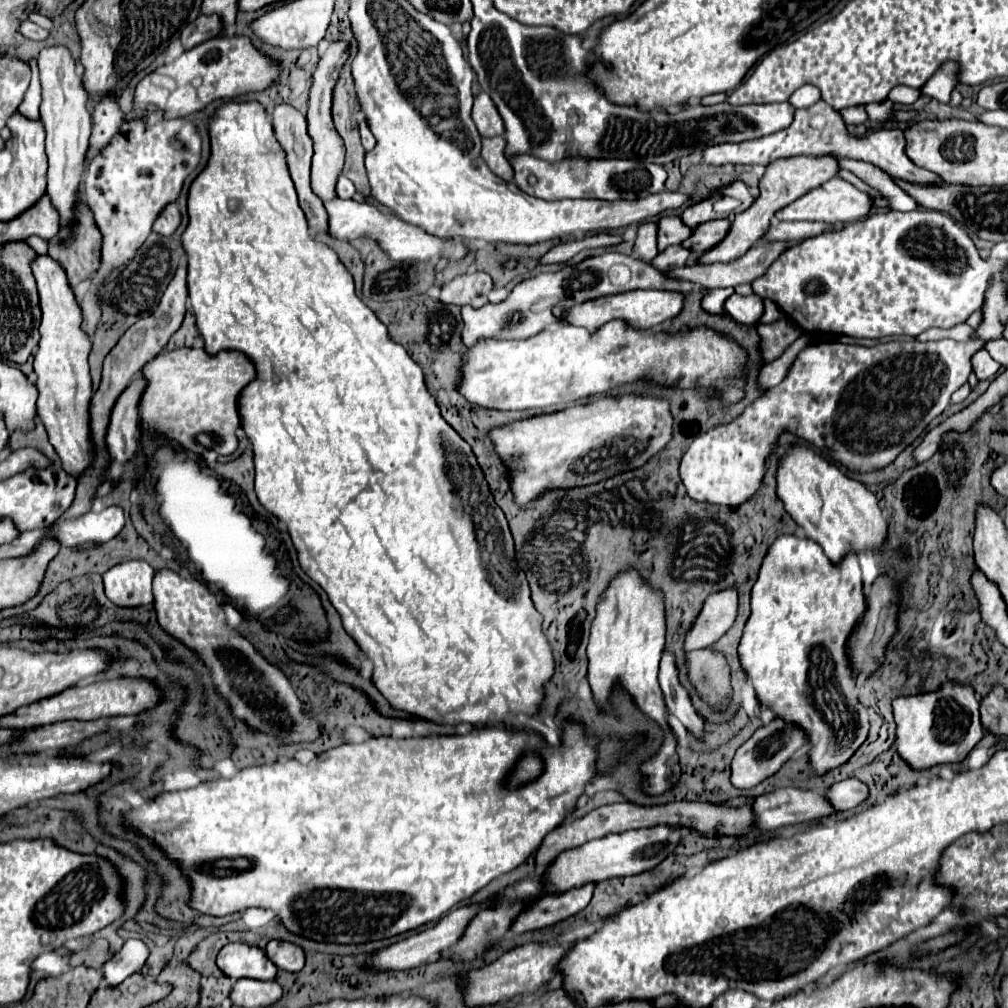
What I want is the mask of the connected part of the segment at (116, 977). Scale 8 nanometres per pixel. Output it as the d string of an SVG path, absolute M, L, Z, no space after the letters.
M128 939L120 953L104 963L104 981L108 985L122 983L128 975L140 971L150 955L148 945L142 939Z

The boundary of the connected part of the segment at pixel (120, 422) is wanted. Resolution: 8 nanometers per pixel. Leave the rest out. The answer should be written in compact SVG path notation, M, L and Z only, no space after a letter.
M138 373L134 381L118 397L112 409L106 447L108 455L116 457L118 461L130 461L134 457L136 431L138 431L138 403L146 385L148 385L146 377Z

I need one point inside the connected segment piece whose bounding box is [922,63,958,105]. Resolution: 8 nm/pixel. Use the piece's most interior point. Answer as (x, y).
(940, 86)

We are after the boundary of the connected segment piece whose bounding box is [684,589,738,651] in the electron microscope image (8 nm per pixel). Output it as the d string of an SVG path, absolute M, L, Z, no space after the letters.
M734 589L710 595L700 611L700 617L686 635L684 643L686 651L704 649L714 641L718 641L734 623L736 609L738 609L738 597Z

